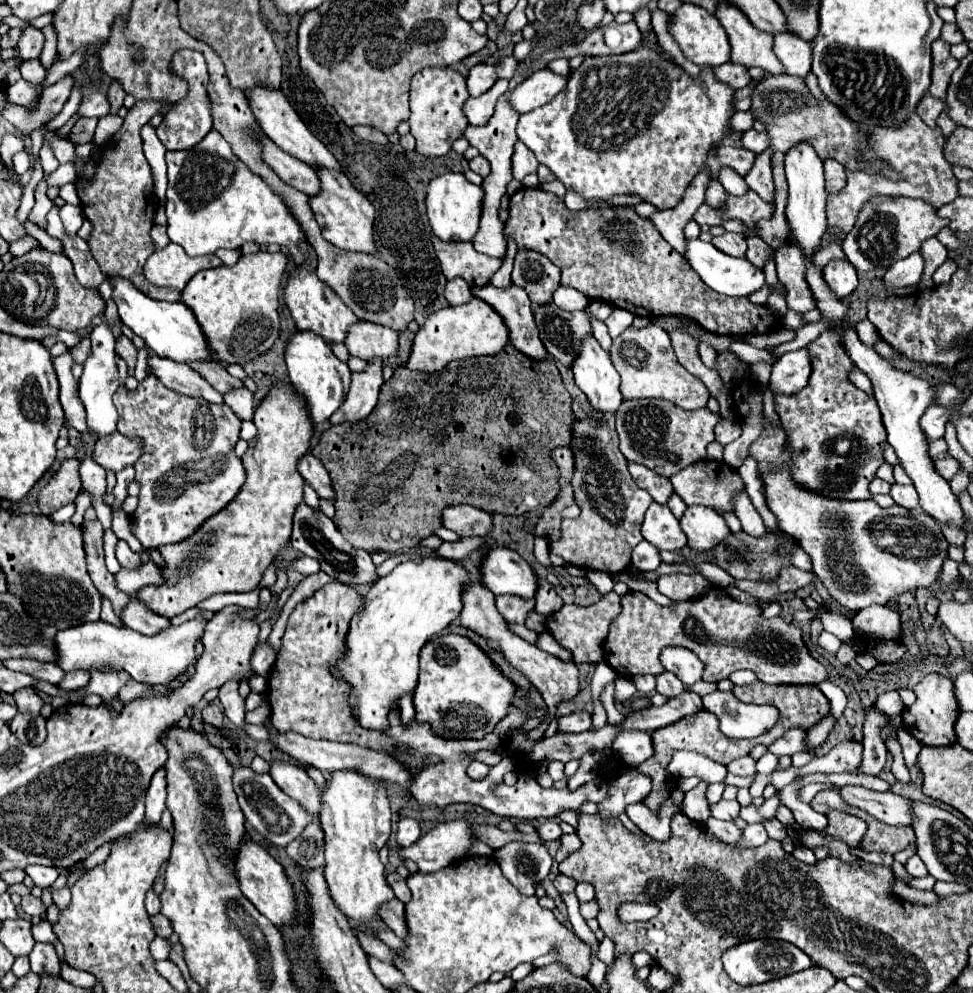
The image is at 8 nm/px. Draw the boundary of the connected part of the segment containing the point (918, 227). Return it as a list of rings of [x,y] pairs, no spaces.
[[[874,196],[860,210],[854,228],[842,242],[842,248],[856,270],[870,272],[880,266],[890,268],[892,262],[920,250],[922,242],[936,236],[944,226],[948,226],[948,218],[936,216],[936,210],[924,200],[906,196]]]

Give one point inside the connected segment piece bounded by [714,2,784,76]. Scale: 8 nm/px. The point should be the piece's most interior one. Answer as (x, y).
(750, 47)

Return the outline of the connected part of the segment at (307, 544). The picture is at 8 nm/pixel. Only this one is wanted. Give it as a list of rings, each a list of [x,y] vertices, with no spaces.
[[[300,504],[296,514],[294,514],[294,530],[292,530],[292,540],[290,546],[300,550],[304,556],[312,556],[320,562],[322,570],[328,576],[334,576],[338,582],[356,586],[356,588],[368,588],[372,582],[378,580],[376,566],[372,564],[372,558],[366,550],[354,548],[334,526],[334,522],[324,516],[322,512],[314,512],[306,504]]]

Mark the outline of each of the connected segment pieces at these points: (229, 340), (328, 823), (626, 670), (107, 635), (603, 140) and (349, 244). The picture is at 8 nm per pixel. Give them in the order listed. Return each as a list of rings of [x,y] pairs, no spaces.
[[[260,250],[256,254],[240,256],[232,268],[220,266],[202,270],[192,276],[188,286],[184,286],[180,300],[194,312],[208,350],[216,360],[244,366],[270,350],[280,330],[278,294],[282,290],[286,266],[288,258],[282,252],[270,254]]]
[[[346,768],[346,770],[336,770],[336,772],[330,772],[330,774],[328,774],[328,778],[326,778],[326,786],[320,790],[320,804],[322,804],[322,806],[320,806],[318,822],[320,822],[320,826],[322,826],[322,830],[324,830],[324,840],[326,840],[326,868],[324,868],[324,876],[326,876],[326,882],[328,882],[330,894],[332,894],[336,906],[338,906],[348,918],[352,918],[360,928],[372,930],[372,928],[368,928],[368,922],[372,922],[374,916],[378,916],[378,906],[380,906],[382,902],[388,902],[388,900],[394,898],[392,888],[388,886],[388,882],[386,882],[386,878],[384,878],[384,864],[380,862],[380,854],[378,854],[380,848],[388,842],[390,832],[392,832],[392,812],[390,812],[390,802],[388,802],[386,786],[384,786],[382,780],[376,780],[376,778],[364,776],[364,774],[356,772],[356,770],[348,770],[348,768]]]
[[[712,584],[712,590],[704,592],[702,596],[688,602],[678,602],[678,610],[672,610],[668,606],[658,606],[656,602],[652,602],[648,596],[640,592],[628,592],[620,596],[620,604],[622,604],[622,612],[610,624],[610,632],[604,642],[604,660],[618,672],[618,676],[624,678],[632,678],[638,674],[658,676],[664,672],[664,666],[660,664],[658,658],[662,648],[684,646],[696,652],[698,658],[704,662],[706,682],[720,682],[728,678],[734,670],[742,670],[742,668],[752,670],[756,678],[766,684],[820,684],[828,680],[826,668],[810,654],[810,650],[802,640],[802,630],[798,626],[782,620],[780,616],[770,620],[762,618],[762,608],[734,600],[720,586]]]
[[[198,614],[196,618],[180,624],[168,626],[154,636],[136,634],[134,630],[112,626],[108,622],[96,620],[86,622],[74,628],[60,630],[56,634],[56,652],[58,652],[58,666],[62,670],[90,670],[90,668],[118,668],[128,672],[134,680],[146,684],[170,684],[180,674],[188,670],[188,666],[196,664],[196,644],[200,642],[208,620]]]
[[[644,38],[640,42],[638,48],[630,50],[630,52],[624,52],[620,56],[592,56],[592,58],[586,58],[576,70],[570,72],[568,76],[568,82],[566,82],[566,90],[562,90],[560,94],[556,94],[548,104],[528,112],[528,114],[522,114],[520,120],[518,120],[518,138],[536,154],[538,162],[548,166],[558,180],[564,182],[564,186],[568,190],[576,190],[578,194],[582,194],[586,200],[608,200],[612,196],[622,196],[622,194],[630,194],[630,196],[640,196],[644,202],[652,204],[656,210],[670,210],[670,208],[676,208],[678,202],[684,198],[684,192],[686,188],[690,186],[690,182],[694,180],[694,176],[706,168],[712,178],[718,178],[720,174],[720,168],[732,168],[734,172],[738,172],[740,176],[746,176],[748,170],[754,166],[754,158],[756,154],[748,148],[744,148],[742,144],[742,132],[732,132],[730,130],[730,118],[734,116],[734,90],[728,88],[728,84],[720,82],[712,68],[710,66],[702,66],[700,68],[700,76],[694,80],[688,72],[684,72],[680,66],[664,60],[656,50],[652,50]]]
[[[316,168],[316,176],[320,180],[320,192],[308,200],[314,218],[322,230],[322,236],[342,248],[352,252],[374,252],[376,244],[372,238],[372,222],[374,222],[374,206],[362,196],[352,190],[348,178],[340,170],[330,168]]]

